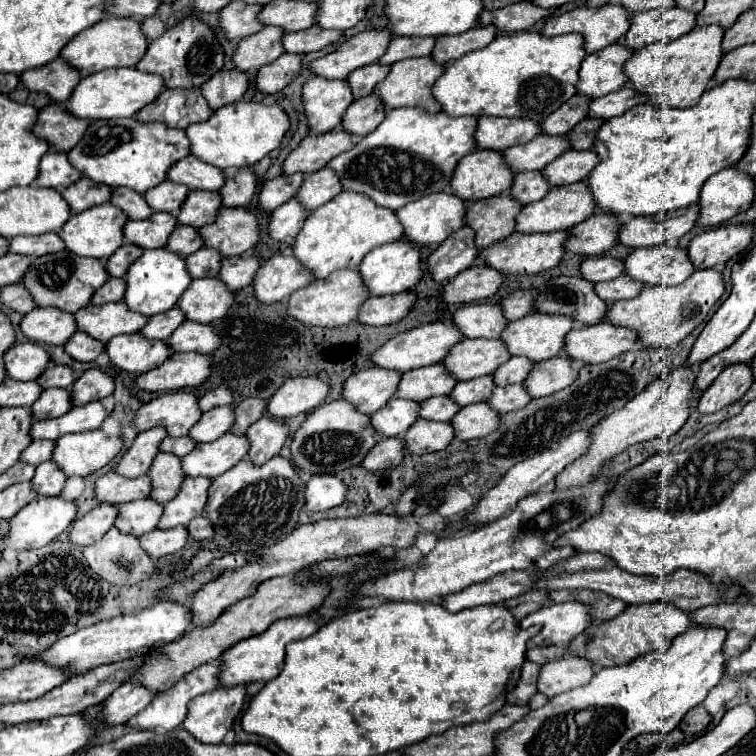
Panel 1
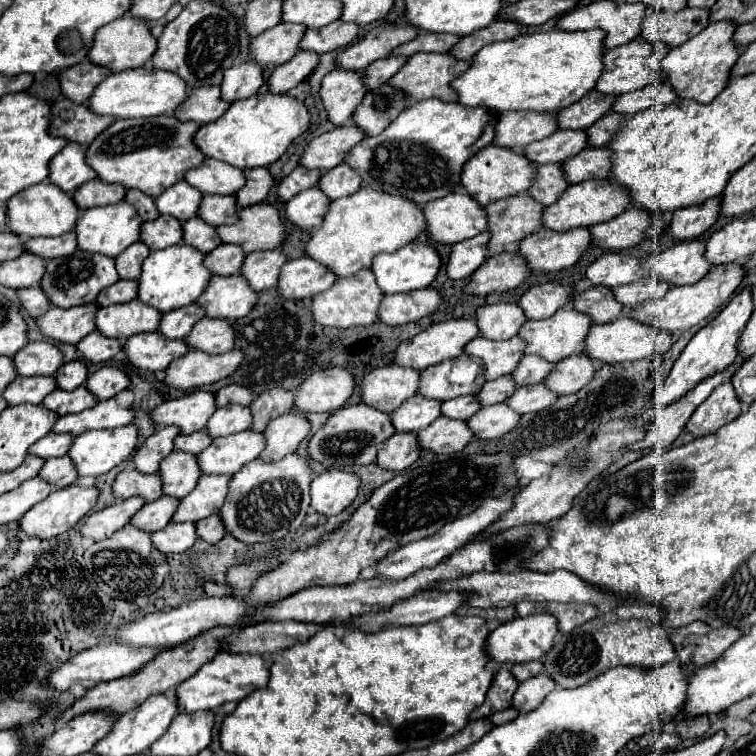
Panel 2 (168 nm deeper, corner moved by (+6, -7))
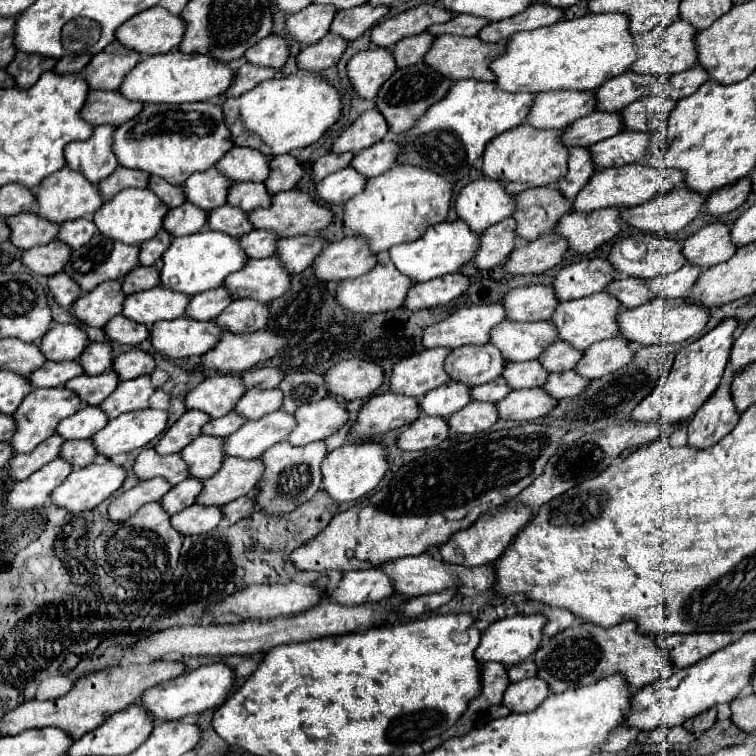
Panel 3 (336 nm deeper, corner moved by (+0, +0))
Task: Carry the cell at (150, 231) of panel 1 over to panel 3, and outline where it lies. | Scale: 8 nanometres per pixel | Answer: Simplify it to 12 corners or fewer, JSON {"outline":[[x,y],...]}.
{"outline":[[192,202],[170,208],[164,228],[172,236],[204,230],[208,212]]}

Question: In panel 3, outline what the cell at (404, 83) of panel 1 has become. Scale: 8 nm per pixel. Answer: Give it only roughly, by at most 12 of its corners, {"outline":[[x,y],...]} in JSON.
{"outline":[[436,38],[424,62],[452,80],[494,80],[506,42]]}

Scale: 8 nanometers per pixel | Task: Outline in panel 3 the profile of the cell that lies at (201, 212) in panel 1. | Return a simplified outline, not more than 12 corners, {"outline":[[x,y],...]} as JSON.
{"outline":[[238,182],[228,204],[246,212],[268,208],[272,194],[264,182]]}

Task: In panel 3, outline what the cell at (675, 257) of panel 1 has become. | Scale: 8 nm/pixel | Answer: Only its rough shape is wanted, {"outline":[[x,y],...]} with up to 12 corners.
{"outline":[[706,224],[684,244],[702,268],[726,262],[736,246],[730,226]]}

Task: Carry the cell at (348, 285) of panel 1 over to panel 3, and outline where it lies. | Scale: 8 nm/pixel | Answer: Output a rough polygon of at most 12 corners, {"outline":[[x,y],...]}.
{"outline":[[388,258],[338,286],[350,312],[388,312],[404,304],[412,280]]}

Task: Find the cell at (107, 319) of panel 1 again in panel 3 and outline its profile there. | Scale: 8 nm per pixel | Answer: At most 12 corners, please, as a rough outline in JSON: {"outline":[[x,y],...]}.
{"outline":[[150,288],[130,294],[122,314],[138,324],[174,320],[190,296]]}

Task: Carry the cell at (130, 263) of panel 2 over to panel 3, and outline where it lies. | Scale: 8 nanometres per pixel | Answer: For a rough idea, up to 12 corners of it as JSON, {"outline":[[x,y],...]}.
{"outline":[[166,230],[140,246],[140,264],[160,262],[172,242]]}

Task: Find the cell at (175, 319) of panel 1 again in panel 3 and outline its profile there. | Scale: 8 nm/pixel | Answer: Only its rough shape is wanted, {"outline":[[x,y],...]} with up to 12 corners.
{"outline":[[228,288],[192,296],[186,316],[214,320],[230,302]]}

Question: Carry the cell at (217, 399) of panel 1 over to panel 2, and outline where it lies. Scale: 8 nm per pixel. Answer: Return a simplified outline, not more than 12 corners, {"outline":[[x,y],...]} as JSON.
{"outline":[[242,385],[216,393],[216,407],[250,405],[252,393]]}

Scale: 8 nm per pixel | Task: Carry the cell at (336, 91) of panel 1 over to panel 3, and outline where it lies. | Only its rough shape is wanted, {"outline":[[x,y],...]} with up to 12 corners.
{"outline":[[368,48],[348,62],[362,98],[376,98],[394,74],[388,48]]}

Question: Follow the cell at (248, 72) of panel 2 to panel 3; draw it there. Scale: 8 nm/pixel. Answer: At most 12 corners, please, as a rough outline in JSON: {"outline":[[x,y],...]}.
{"outline":[[280,34],[266,36],[246,52],[256,66],[282,68],[290,44]]}

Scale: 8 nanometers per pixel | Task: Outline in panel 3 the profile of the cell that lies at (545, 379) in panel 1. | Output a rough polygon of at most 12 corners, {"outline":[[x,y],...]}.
{"outline":[[622,336],[592,344],[576,372],[594,380],[634,360]]}

